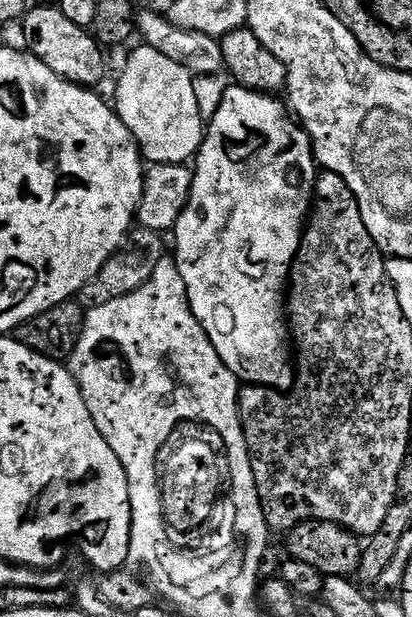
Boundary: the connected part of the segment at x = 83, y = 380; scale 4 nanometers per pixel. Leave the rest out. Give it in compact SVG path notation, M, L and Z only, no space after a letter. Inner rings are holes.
M175 260L160 261L154 269L154 275L150 275L150 279L138 287L138 291L87 310L78 347L74 347L66 364L82 391L82 399L98 431L102 431L102 439L110 443L110 451L118 455L126 471L132 499L136 502L132 506L133 526L144 524L151 525L153 530L161 530L159 507L155 503L140 506L140 500L143 497L156 498L156 481L152 481L152 457L156 457L156 445L168 437L168 429L172 429L180 417L204 417L204 421L220 425L220 433L224 433L231 449L232 475L236 477L236 485L256 485L244 428L240 422L241 382L230 371L230 367L222 363L218 351L214 351L214 343L210 343L206 331L192 314L186 283L182 283L182 275Z

